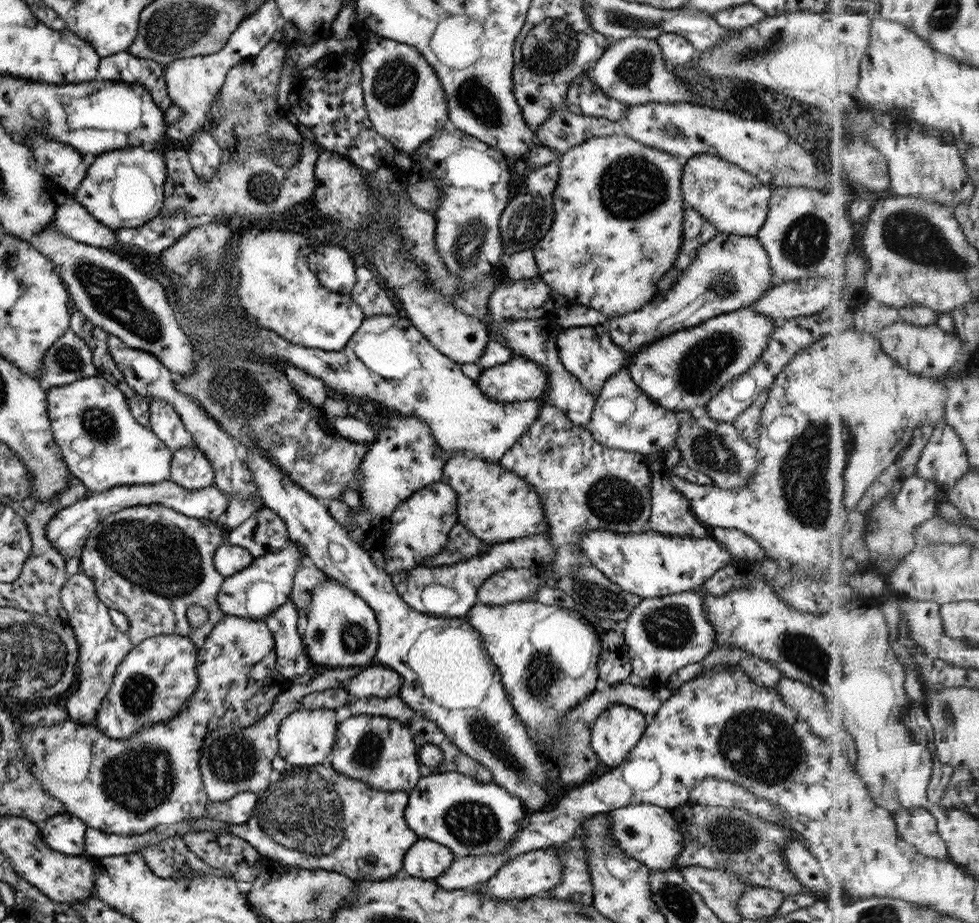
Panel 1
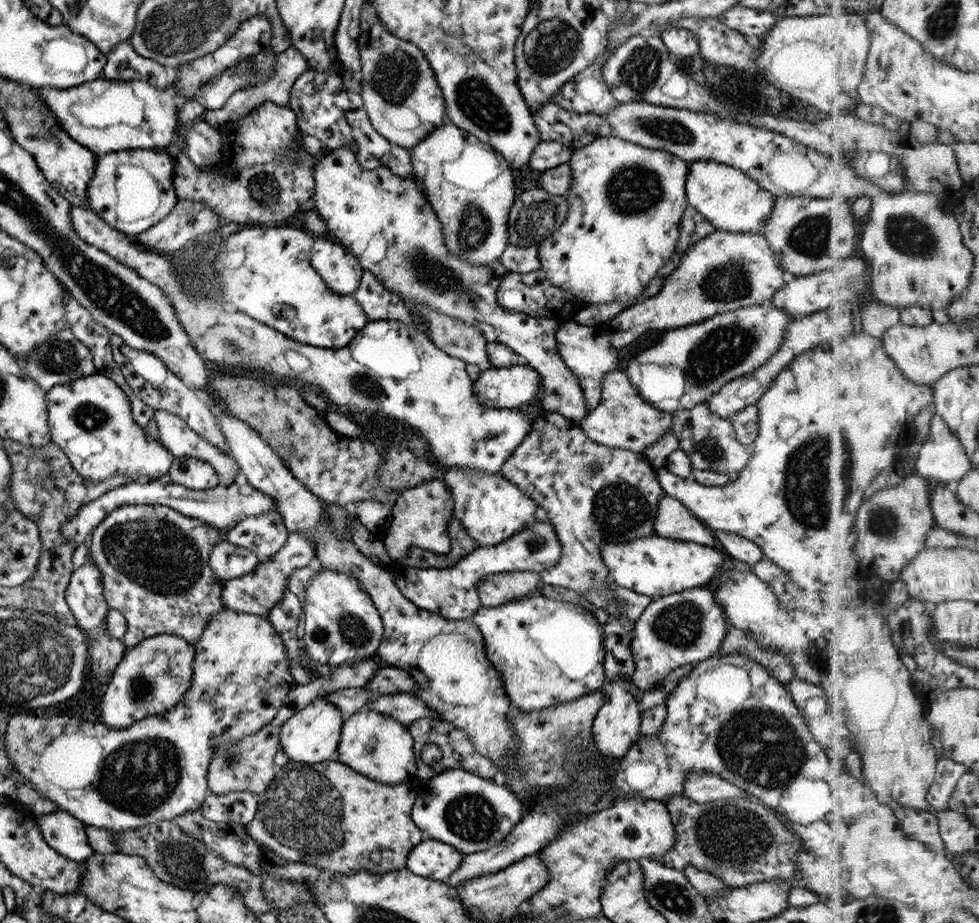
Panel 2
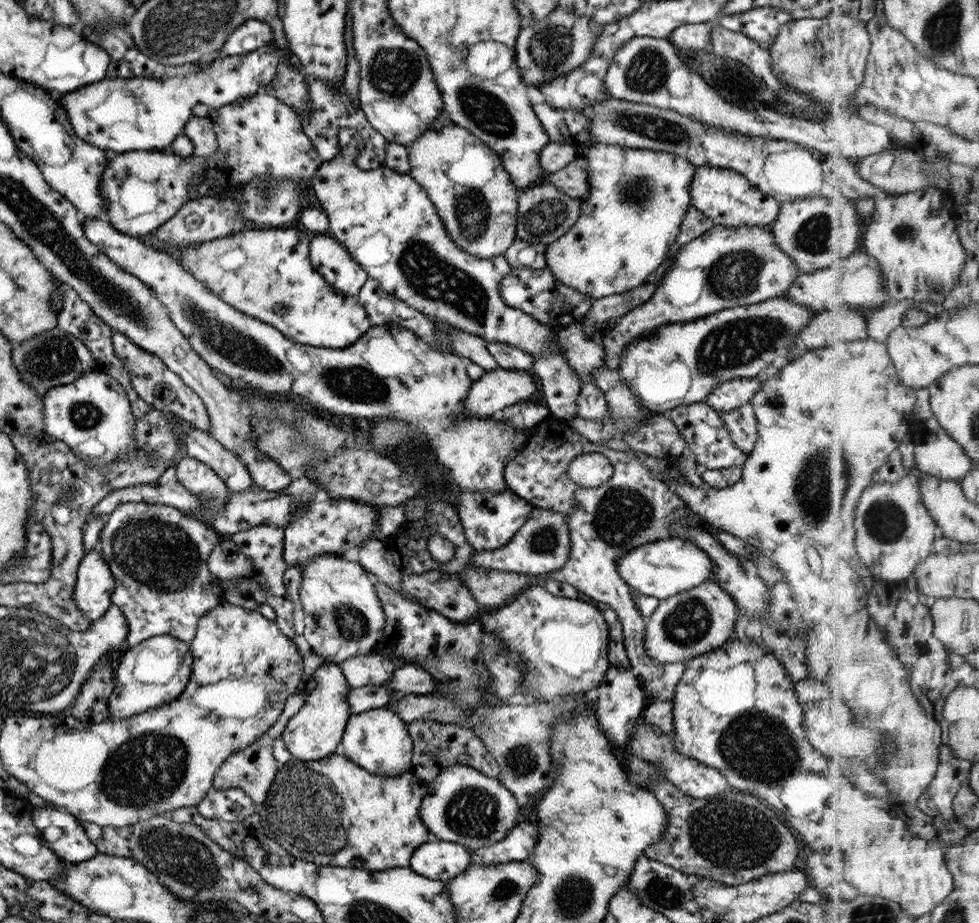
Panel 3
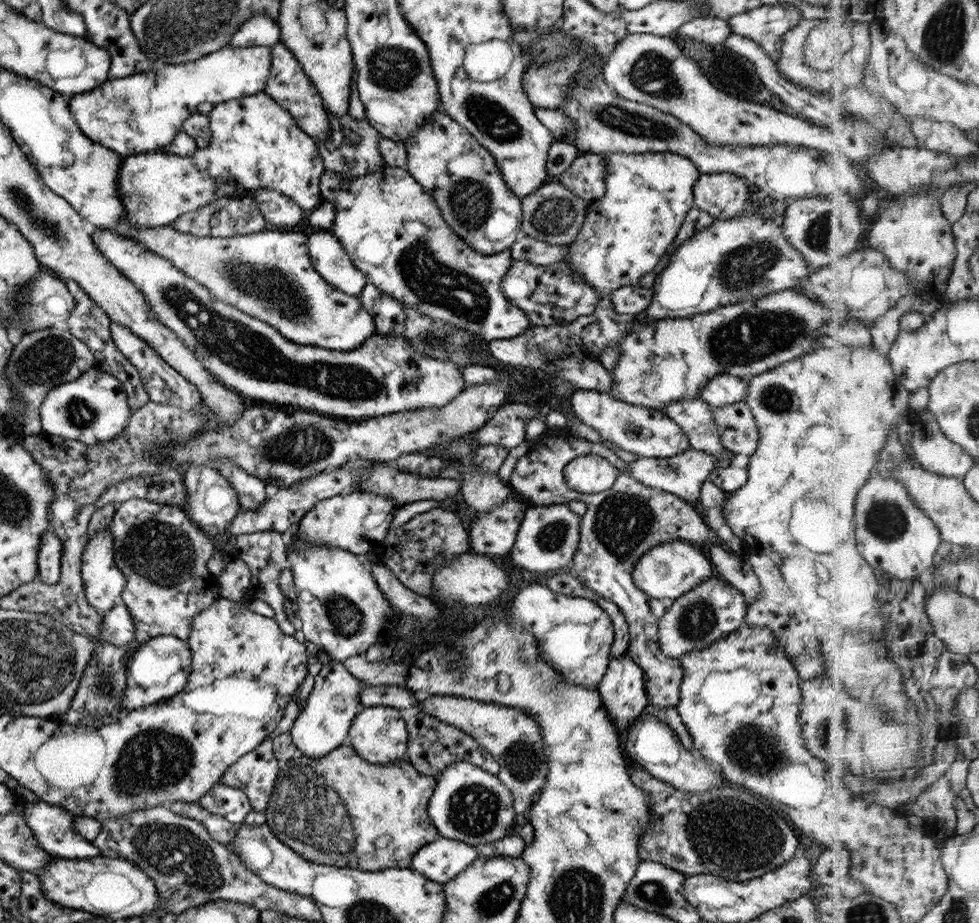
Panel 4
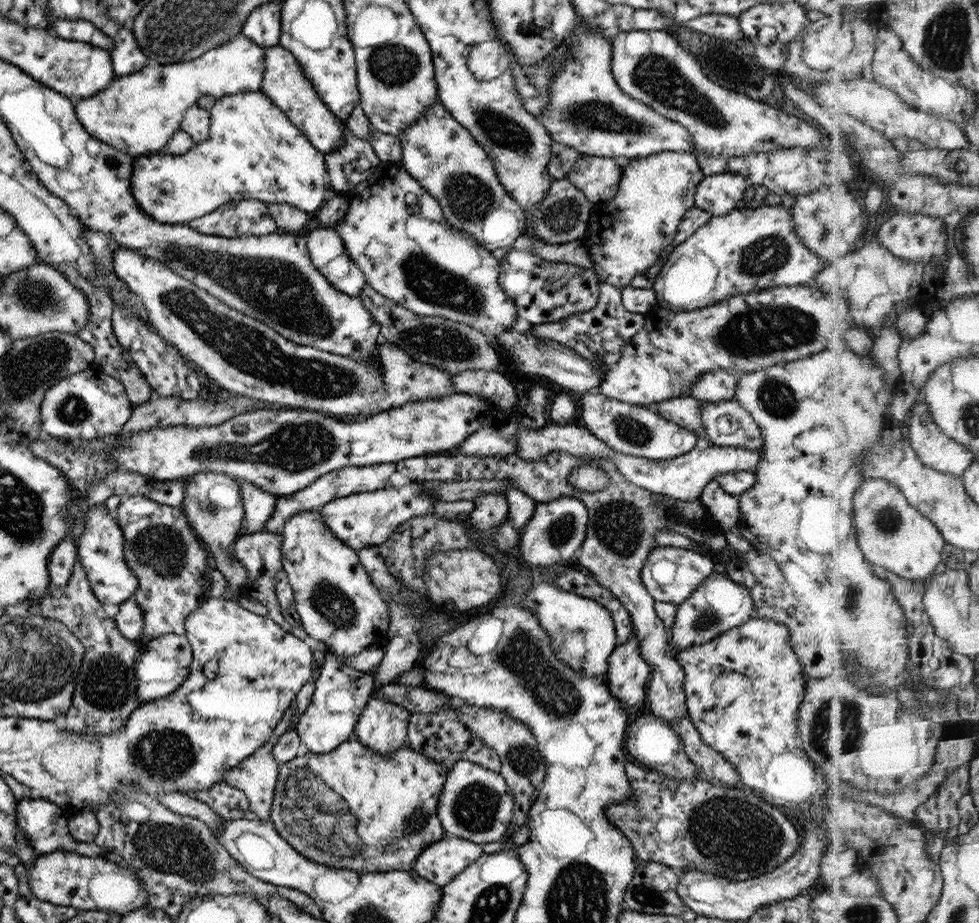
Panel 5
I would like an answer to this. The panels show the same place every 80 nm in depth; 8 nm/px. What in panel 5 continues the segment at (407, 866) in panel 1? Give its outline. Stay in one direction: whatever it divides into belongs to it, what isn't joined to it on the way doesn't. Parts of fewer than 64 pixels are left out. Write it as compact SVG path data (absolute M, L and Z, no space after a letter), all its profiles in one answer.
M444 836L438 842L426 846L415 857L411 869L421 878L442 887L481 854L480 845Z

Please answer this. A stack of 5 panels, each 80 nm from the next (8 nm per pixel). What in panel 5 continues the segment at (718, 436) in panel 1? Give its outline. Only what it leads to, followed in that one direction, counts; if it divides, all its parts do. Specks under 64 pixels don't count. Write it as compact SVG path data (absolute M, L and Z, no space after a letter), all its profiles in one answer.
M686 395L668 398L647 404L647 408L659 413L665 420L670 420L673 424L691 431L696 436L697 446L711 445L700 425L702 424L700 404L693 397Z

